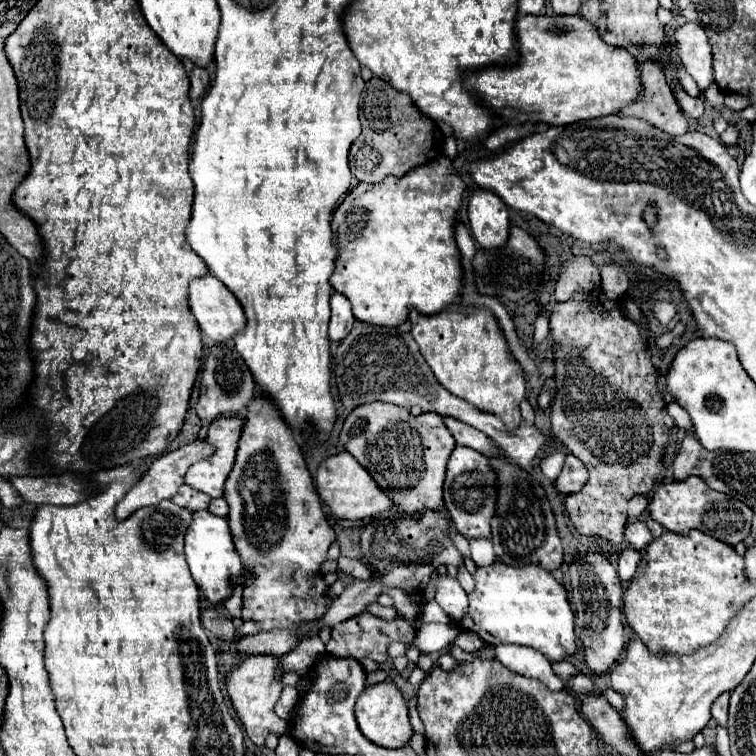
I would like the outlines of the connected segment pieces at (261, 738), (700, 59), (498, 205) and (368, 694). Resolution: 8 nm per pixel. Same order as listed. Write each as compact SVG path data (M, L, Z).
M250 655L238 667L234 667L226 679L232 705L254 745L264 745L270 733L274 735L286 733L286 727L288 727L286 721L274 713L274 705L282 693L282 683L276 679L280 669L282 669L280 655Z
M698 21L688 22L670 35L670 41L678 51L680 63L698 83L700 93L704 93L714 83L712 57L710 57L712 51L710 51L710 43L706 39L704 27Z
M476 191L468 201L472 237L484 249L498 249L508 243L510 215L504 201L492 191Z
M392 681L374 683L362 691L362 695L356 701L356 719L358 719L360 731L372 743L376 743L380 747L388 747L388 749L398 749L398 747L406 745L414 733L412 725L410 725L406 701L404 701L400 689L396 687L396 683L392 683Z

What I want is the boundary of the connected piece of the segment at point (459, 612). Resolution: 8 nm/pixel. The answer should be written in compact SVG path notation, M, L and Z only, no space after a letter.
M440 577L436 583L436 603L448 613L452 623L460 623L468 613L468 595L452 577Z

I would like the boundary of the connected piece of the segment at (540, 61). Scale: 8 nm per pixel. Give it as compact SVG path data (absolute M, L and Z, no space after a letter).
M518 15L516 21L516 31L518 31L518 51L520 51L520 59L514 65L500 65L500 67L488 67L482 71L476 71L472 75L468 75L468 89L474 91L480 99L482 105L492 107L492 111L504 119L518 119L518 121L536 121L536 123L548 123L548 125L564 125L564 123L576 123L576 121L586 121L586 119L596 119L596 117L604 117L604 115L614 115L618 111L622 111L624 107L628 107L630 103L638 101L642 97L642 79L640 79L640 69L636 59L628 53L628 49L624 47L612 47L608 43L604 43L604 39L598 33L598 27L594 27L592 23L588 23L584 17L580 15Z

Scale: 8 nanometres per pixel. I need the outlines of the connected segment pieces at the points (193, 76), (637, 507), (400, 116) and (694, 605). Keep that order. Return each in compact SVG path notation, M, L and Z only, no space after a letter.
M186 61L186 67L188 67L188 77L190 77L190 99L196 101L206 93L208 83L210 83L210 75L208 75L206 69L196 67L188 61Z
M642 495L632 497L632 499L628 501L628 517L630 517L630 519L636 519L636 517L646 509L646 505L648 505L648 499L646 499L646 497L642 497Z
M378 77L366 83L360 99L360 119L362 133L350 147L350 171L358 181L380 183L388 175L400 177L442 155L444 133L440 127L422 115L406 93L392 89Z
M692 529L688 535L666 531L646 547L644 563L624 595L624 615L628 625L638 633L652 653L664 651L672 655L690 655L700 647L714 643L724 633L724 627L730 623L730 619L750 599L750 591L752 589L744 577L744 559L736 555L734 547L696 529Z

